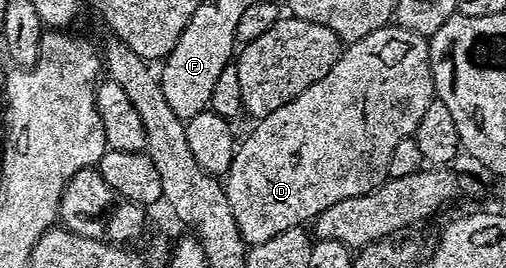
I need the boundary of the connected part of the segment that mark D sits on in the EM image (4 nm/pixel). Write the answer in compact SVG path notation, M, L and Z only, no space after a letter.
M390 25L348 44L335 65L331 65L327 77L319 77L299 97L256 120L253 132L236 144L229 170L223 176L223 186L227 205L231 205L235 225L246 244L271 241L287 229L308 224L338 201L371 193L389 178L387 164L395 145L417 132L419 121L434 98L426 36Z

